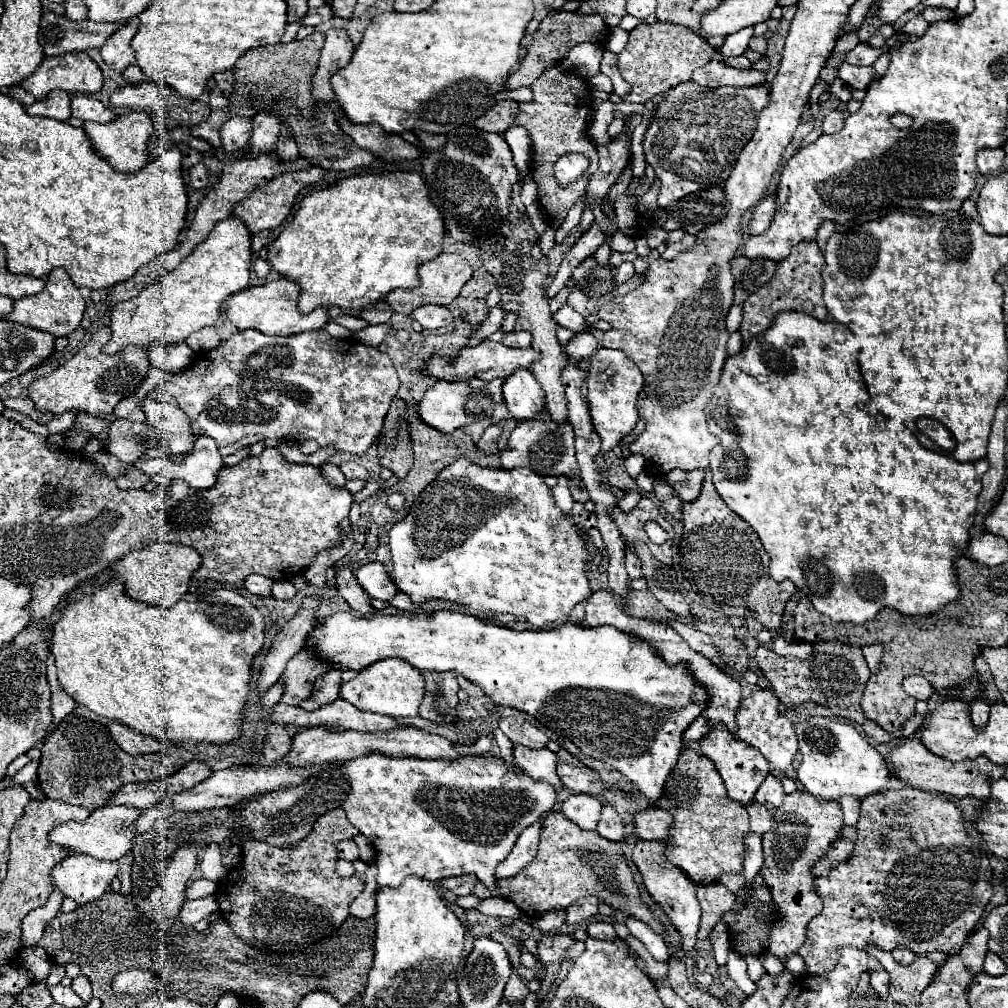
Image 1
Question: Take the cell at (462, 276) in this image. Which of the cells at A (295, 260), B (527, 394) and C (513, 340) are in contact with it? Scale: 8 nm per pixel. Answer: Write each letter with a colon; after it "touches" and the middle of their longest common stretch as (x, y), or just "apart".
A: touches (417, 275)
B: apart
C: apart

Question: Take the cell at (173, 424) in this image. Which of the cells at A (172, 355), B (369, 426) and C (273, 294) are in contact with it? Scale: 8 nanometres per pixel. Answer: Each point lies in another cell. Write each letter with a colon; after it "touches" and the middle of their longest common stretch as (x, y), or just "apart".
A: apart
B: touches (189, 420)
C: apart

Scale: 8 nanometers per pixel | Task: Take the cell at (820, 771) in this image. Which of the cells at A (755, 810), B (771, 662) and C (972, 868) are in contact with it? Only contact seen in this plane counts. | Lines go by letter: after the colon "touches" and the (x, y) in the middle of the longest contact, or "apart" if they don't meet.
A: apart
B: touches (847, 721)
C: touches (870, 795)

